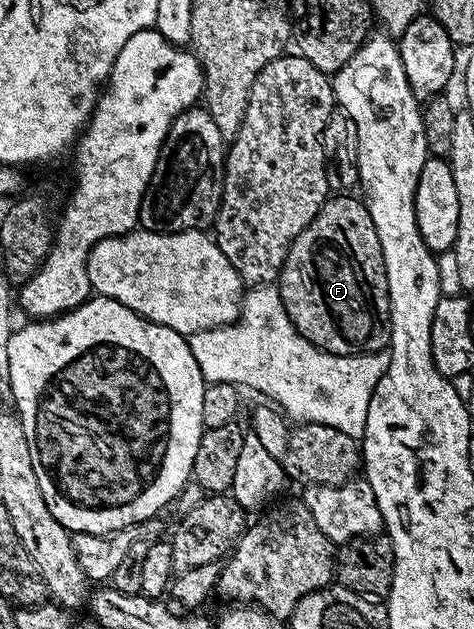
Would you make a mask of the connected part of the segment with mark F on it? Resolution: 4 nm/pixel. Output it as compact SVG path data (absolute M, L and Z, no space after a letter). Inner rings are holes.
M334 194L322 204L322 209L312 218L312 222L290 243L288 254L278 273L276 287L284 302L284 310L288 318L296 326L296 330L305 340L312 342L322 352L330 352L333 356L361 356L367 352L380 352L390 342L390 299L388 298L388 282L384 270L384 258L380 250L380 238L376 238L376 226L372 226L372 214L368 214L365 203L354 194Z

